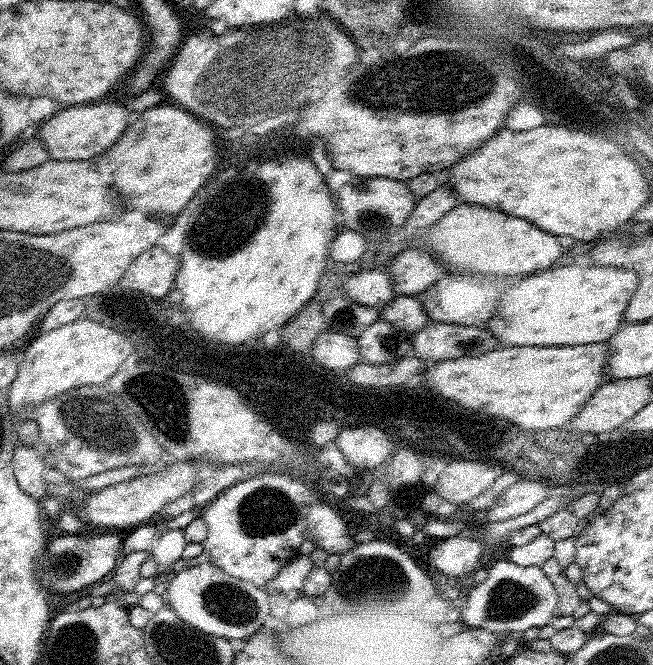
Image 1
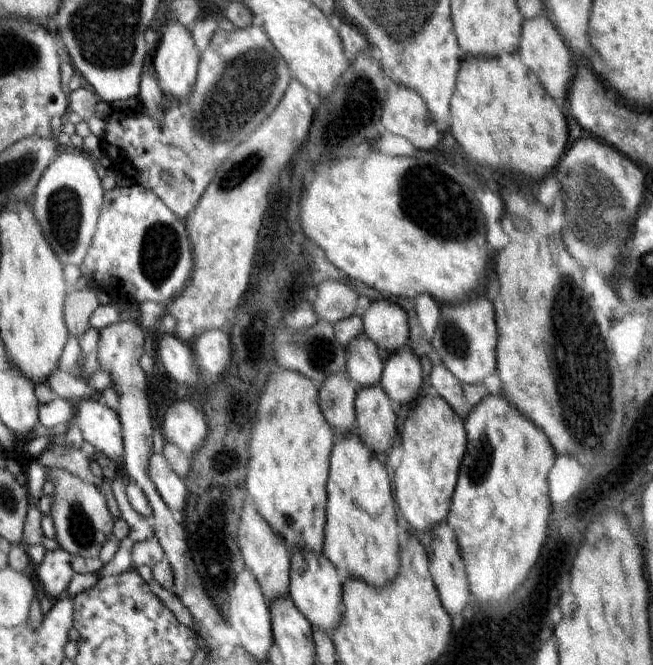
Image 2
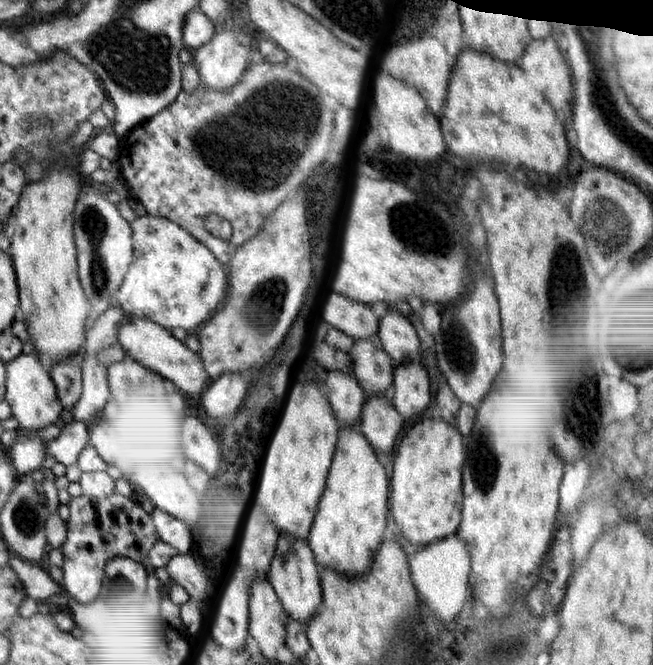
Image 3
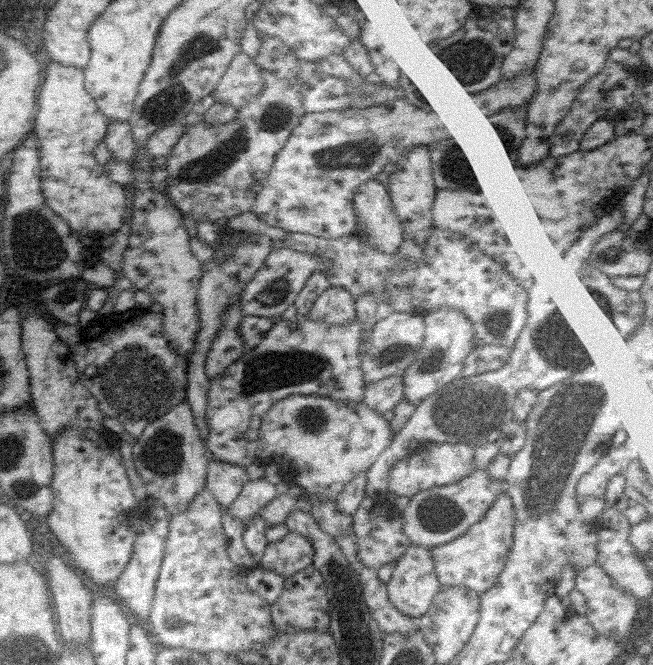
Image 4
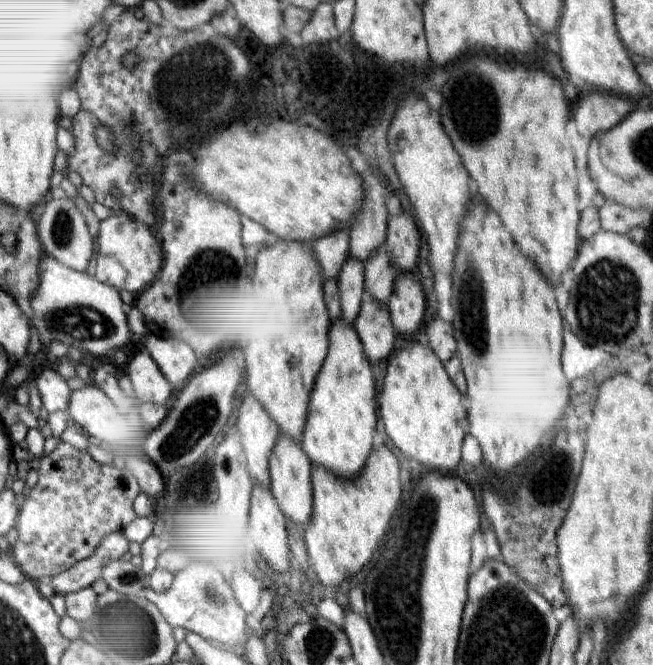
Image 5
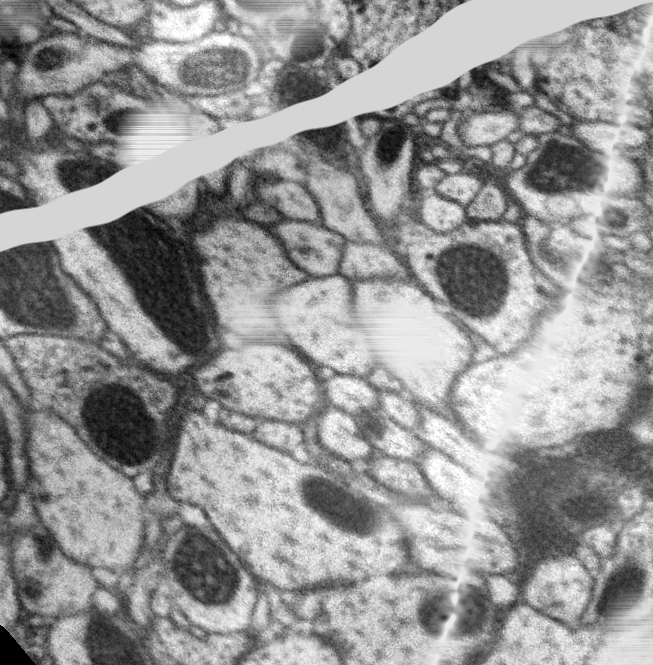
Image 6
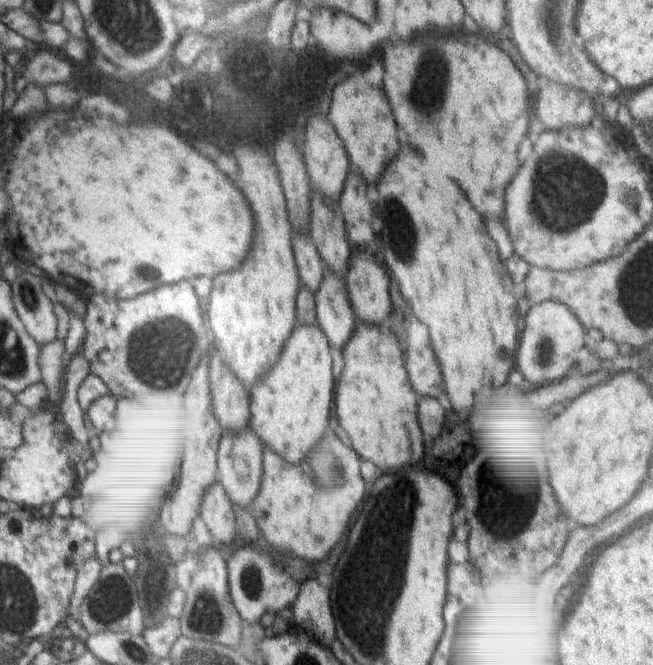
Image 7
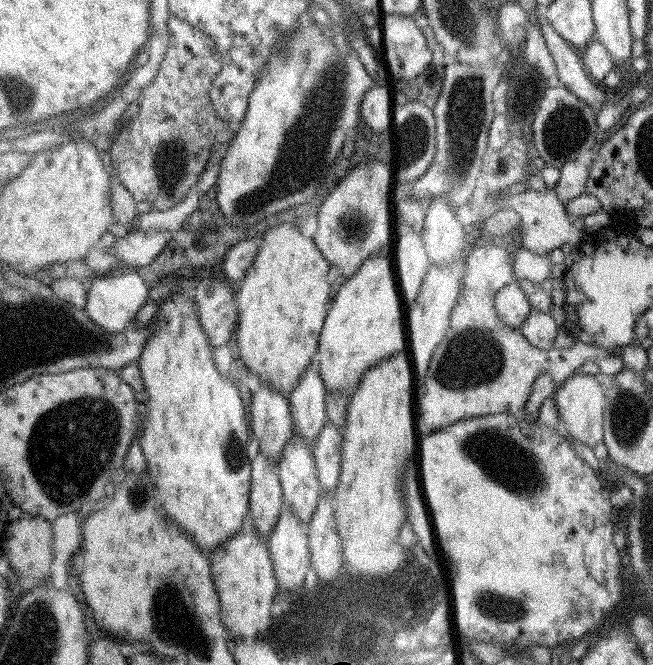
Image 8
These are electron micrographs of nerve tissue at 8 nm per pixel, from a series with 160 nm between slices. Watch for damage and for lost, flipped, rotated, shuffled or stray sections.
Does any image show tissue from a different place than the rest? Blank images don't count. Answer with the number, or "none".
4

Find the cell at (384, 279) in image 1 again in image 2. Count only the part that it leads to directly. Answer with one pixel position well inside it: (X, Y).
(386, 325)

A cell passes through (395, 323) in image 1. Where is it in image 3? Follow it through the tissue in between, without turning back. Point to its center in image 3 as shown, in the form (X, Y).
(373, 366)

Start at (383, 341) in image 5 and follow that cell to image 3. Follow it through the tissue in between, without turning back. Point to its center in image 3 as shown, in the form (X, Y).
(380, 423)

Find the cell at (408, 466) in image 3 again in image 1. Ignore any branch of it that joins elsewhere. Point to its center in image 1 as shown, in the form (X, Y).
(490, 242)

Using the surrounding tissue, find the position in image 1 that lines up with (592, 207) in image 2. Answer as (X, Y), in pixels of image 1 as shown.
(221, 85)

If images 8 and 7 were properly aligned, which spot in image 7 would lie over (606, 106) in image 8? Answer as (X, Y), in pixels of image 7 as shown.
(70, 630)

